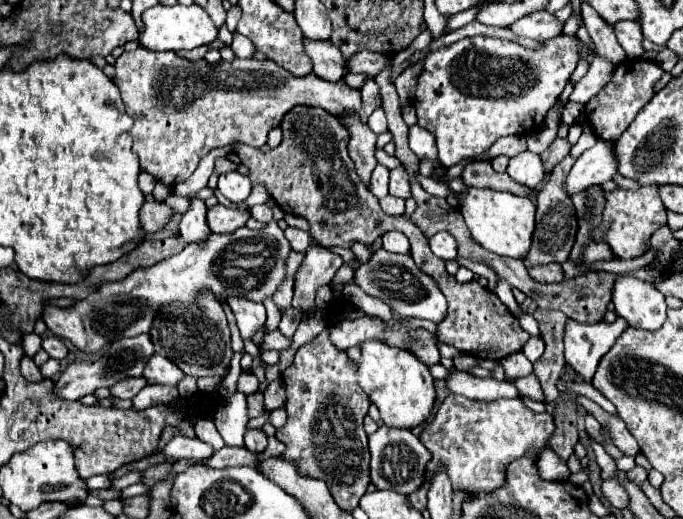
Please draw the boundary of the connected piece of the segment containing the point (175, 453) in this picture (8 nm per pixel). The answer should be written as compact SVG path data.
M173 437L165 447L163 447L163 455L167 457L173 457L173 459L205 459L205 457L211 457L213 455L213 447L199 441L197 437L195 439L189 439L189 437Z

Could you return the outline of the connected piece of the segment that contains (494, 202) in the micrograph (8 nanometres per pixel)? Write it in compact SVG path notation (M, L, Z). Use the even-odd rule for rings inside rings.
M469 187L461 197L461 215L473 239L495 255L521 259L531 247L531 235L535 229L535 205L529 197L519 197L507 191Z

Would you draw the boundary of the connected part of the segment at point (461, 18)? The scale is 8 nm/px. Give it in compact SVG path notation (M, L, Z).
M471 7L471 9L465 11L465 13L457 13L457 15L453 15L453 17L447 21L447 27L445 27L443 35L451 33L451 31L455 31L455 29L459 29L459 27L465 27L467 23L471 23L471 21L477 17L477 13L479 13L479 7Z

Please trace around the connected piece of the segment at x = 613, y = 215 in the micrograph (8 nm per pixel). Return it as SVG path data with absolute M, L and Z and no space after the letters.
M655 185L641 187L639 191L615 189L615 191L607 193L607 203L605 203L605 211L603 211L603 225L593 231L593 239L607 241L617 259L633 259L633 257L643 255L647 239L663 223L667 223L665 207L661 203L661 197L659 197Z

